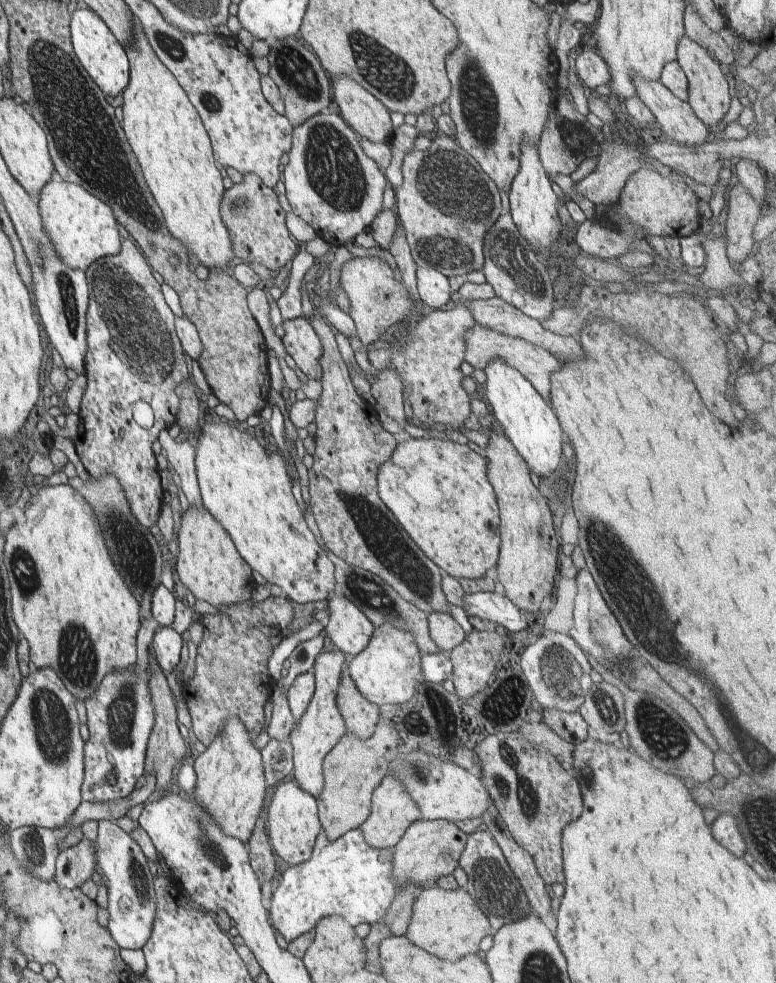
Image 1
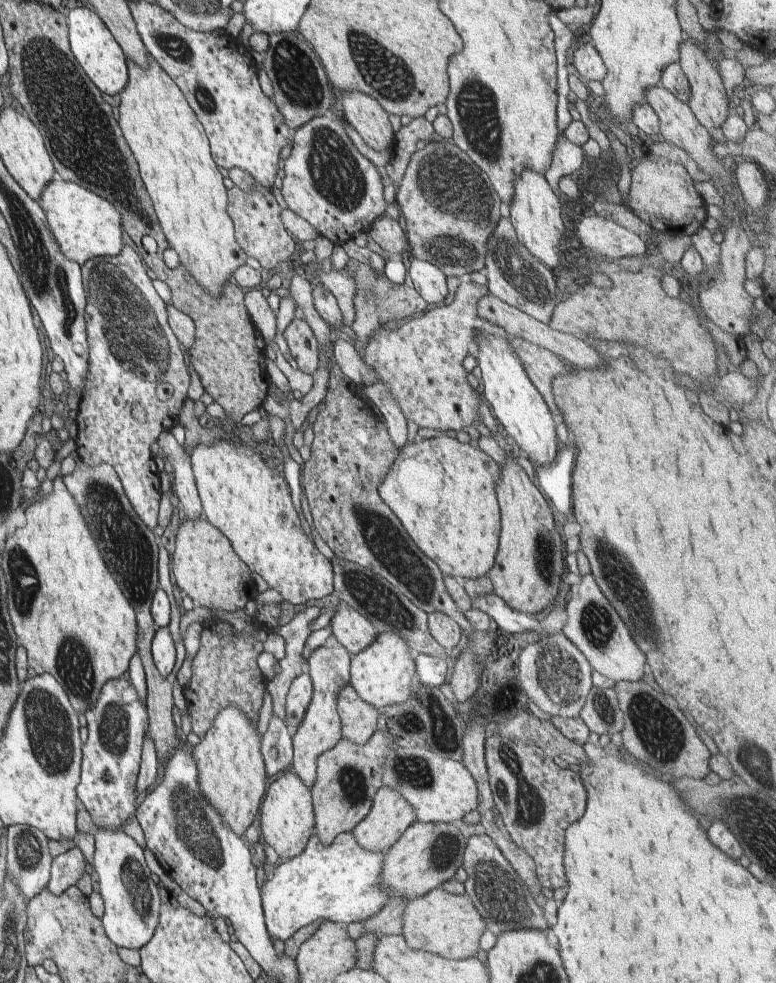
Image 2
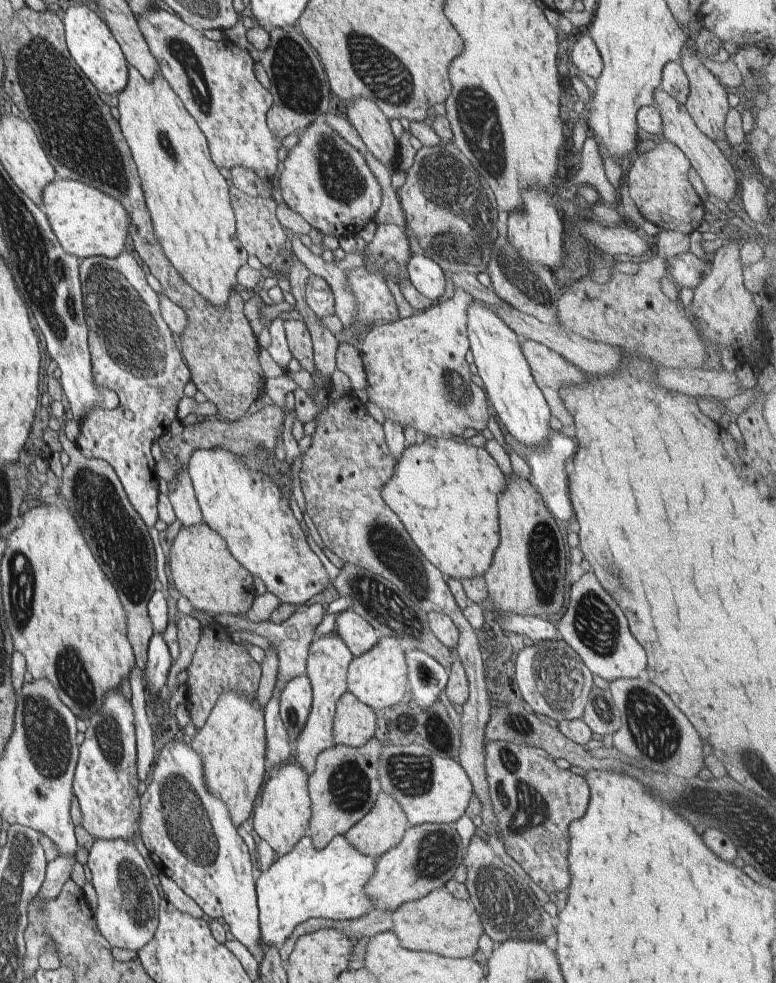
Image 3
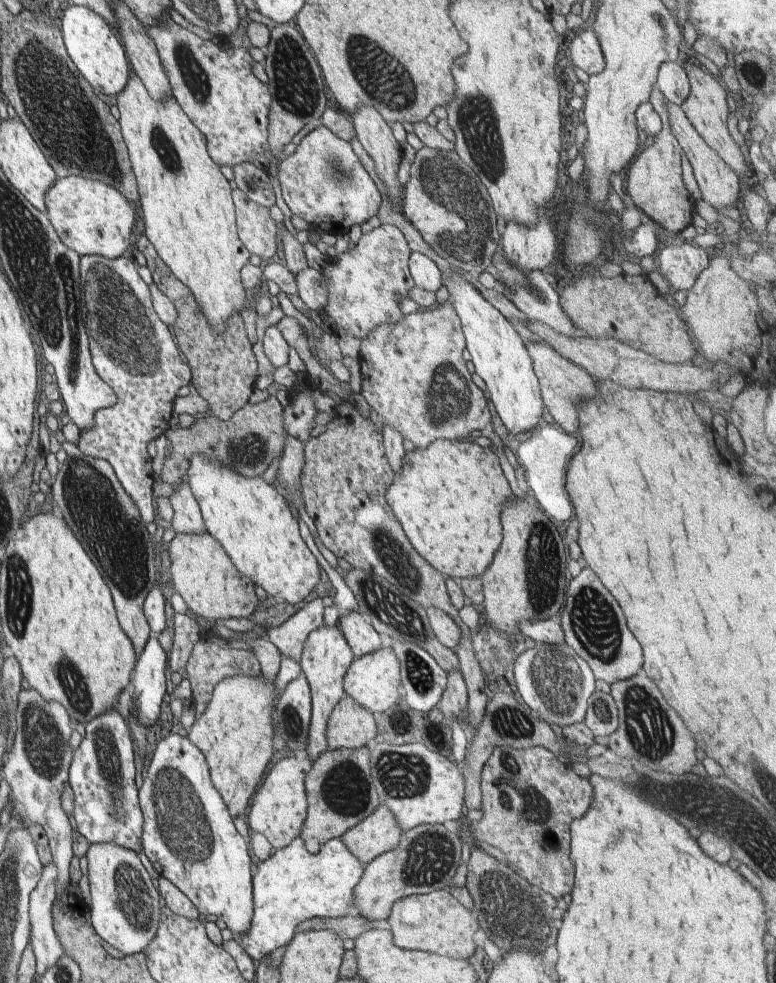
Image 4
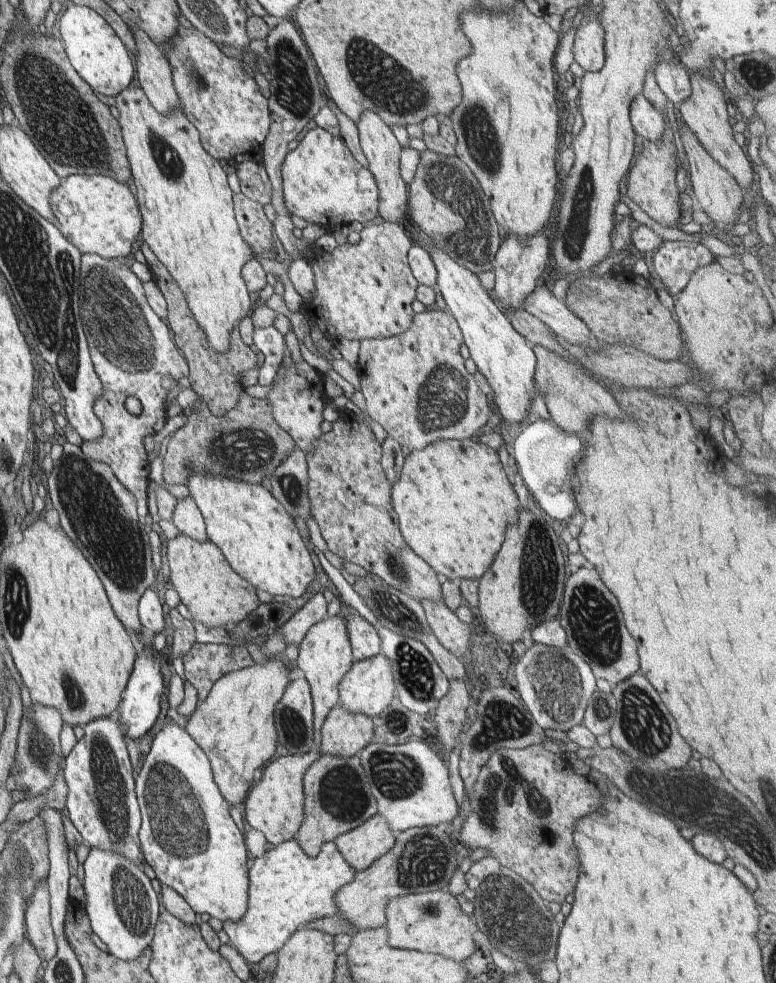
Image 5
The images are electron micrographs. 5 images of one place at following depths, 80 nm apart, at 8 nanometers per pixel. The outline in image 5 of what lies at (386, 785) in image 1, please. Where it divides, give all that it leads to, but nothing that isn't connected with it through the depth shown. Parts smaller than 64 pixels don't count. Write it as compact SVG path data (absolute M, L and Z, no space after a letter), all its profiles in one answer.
M377 812L360 826L335 838L334 842L358 872L386 854L395 845L395 838L386 817Z

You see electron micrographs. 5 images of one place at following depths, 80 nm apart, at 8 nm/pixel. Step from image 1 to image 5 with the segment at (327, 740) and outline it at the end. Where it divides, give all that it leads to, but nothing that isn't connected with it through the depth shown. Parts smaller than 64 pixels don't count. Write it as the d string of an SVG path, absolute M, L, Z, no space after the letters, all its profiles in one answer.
M339 614L335 617L326 615L324 620L308 630L304 640L299 644L298 669L311 688L314 715L313 741L318 747L318 751L321 746L322 724L324 724L328 713L338 704L340 681L354 662L345 622L346 618L340 617Z

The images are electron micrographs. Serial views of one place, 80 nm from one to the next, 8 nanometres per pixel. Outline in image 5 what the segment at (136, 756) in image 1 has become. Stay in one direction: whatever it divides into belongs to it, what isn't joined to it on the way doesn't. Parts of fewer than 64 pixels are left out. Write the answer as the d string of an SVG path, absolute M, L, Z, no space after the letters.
M110 716L94 719L83 729L84 737L65 758L63 766L68 785L65 806L69 818L85 844L113 850L141 866L140 862L144 860L139 839L141 810L122 725L118 718Z

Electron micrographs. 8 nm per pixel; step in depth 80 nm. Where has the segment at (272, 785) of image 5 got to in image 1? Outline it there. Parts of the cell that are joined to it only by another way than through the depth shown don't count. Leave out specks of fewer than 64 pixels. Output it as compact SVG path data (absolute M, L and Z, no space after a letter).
M293 779L278 784L270 809L267 812L267 833L275 854L290 864L290 867L310 860L316 839L322 832L318 816L317 800L302 790Z

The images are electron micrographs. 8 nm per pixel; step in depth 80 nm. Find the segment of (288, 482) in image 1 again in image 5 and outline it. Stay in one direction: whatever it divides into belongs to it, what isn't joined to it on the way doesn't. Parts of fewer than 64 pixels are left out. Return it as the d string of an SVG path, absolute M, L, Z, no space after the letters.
M194 473L187 482L205 520L207 538L222 551L243 579L272 596L295 599L314 580L314 562L285 506L262 483L222 475Z

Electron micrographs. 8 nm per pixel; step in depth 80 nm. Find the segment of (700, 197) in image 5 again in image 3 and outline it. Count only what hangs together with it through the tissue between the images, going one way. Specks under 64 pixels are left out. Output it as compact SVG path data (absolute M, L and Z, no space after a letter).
M660 89L655 91L653 100L662 119L663 136L682 150L691 166L697 170L707 191L720 200L728 202L740 186L736 178L736 165L733 165L732 160L725 158L716 143L698 128L685 104Z

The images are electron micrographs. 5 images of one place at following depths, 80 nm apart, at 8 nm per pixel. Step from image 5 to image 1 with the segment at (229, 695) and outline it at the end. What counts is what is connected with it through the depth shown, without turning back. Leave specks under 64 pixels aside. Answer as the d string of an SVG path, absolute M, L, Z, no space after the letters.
M238 719L228 720L219 737L192 763L197 774L195 802L214 819L222 834L247 844L263 810L267 788L261 752L254 747L247 728Z

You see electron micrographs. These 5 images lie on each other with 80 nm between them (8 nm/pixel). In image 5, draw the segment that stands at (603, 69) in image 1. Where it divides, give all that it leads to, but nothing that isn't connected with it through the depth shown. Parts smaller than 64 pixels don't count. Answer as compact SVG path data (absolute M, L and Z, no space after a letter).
M592 14L588 24L581 24L574 36L573 57L586 73L602 70L605 63L605 32L600 26L597 14Z

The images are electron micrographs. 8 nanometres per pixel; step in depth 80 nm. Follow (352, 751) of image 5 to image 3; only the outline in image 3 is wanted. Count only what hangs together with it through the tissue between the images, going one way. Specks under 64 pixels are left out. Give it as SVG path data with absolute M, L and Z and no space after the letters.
M350 691L338 699L333 722L336 745L361 747L376 734L374 709L358 700Z

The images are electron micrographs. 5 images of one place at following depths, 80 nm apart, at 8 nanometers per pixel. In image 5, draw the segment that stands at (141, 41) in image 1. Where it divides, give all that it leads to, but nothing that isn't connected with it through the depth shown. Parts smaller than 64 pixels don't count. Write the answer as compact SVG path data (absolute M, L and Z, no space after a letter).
M132 83L120 92L120 94L117 94L115 96L115 106L120 112L118 122L131 166L131 173L133 176L132 188L134 189L134 195L137 198L141 217L143 218L140 240L145 242L154 251L156 258L160 260L164 268L168 269L173 280L178 282L179 288L183 290L184 294L186 294L189 309L193 312L195 320L198 321L199 328L206 333L209 344L214 347L214 350L219 350L219 353L221 353L221 350L226 350L229 347L229 338L232 329L238 326L240 320L244 317L251 315L252 310L255 307L255 297L250 294L241 275L242 267L249 260L252 260L255 254L250 246L248 246L245 238L242 238L241 232L239 231L235 217L235 208L233 207L233 192L228 185L226 172L222 169L220 161L211 157L204 150L198 129L186 118L186 115L180 109L172 109L168 114L159 113L154 106L152 106L146 93L138 83Z

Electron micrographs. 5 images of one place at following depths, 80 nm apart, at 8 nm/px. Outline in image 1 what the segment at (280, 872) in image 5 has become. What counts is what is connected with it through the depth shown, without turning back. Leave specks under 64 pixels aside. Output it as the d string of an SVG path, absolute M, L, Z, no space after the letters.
M360 827L349 830L337 839L329 839L322 830L316 839L310 860L289 867L273 884L273 896L269 916L274 930L286 941L293 941L311 931L321 918L340 915L354 927L366 922L370 926L383 920L389 911L400 886L393 878L393 852L391 849L377 849L370 846L363 837Z

